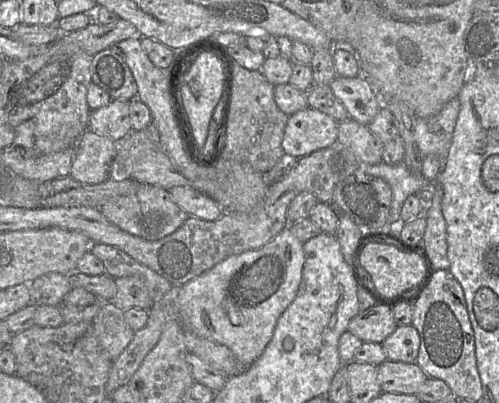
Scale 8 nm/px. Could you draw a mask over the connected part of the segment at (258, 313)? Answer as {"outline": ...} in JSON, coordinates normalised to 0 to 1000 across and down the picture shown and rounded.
{"outline":[[[579,558],[527,613],[463,633],[367,705],[357,732],[357,792],[367,814],[403,839],[451,856],[479,898],[505,906],[543,844],[559,787],[597,727],[611,650],[607,608]]]}

